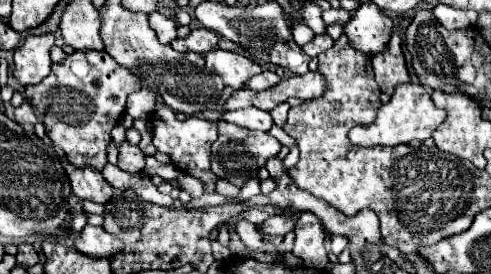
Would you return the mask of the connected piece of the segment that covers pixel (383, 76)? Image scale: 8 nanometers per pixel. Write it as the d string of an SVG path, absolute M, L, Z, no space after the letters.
M392 34L390 42L380 54L372 56L372 66L376 74L376 82L382 92L394 94L394 88L402 82L408 82L408 70L406 70L406 60L402 54L402 40L398 34Z

